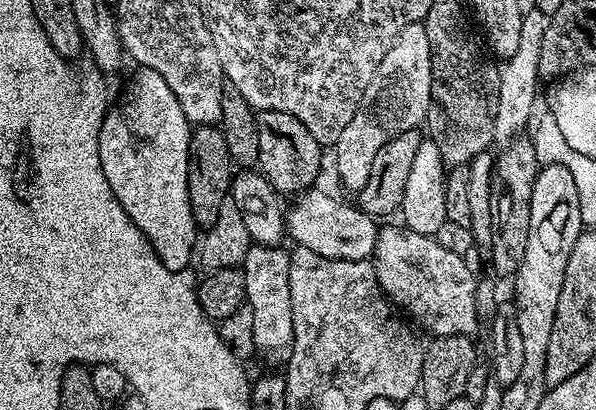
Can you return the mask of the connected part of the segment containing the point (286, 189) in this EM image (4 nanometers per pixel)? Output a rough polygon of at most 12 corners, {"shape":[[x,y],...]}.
{"shape":[[256,111],[260,174],[284,197],[311,188],[322,145],[298,117]]}

